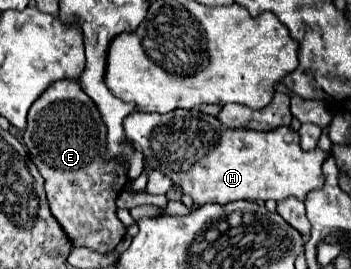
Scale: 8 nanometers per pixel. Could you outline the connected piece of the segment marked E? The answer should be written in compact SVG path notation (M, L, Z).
M56 81L34 101L28 111L24 145L46 181L50 211L74 245L98 253L112 251L126 235L126 225L116 215L116 197L130 179L124 157L106 159L106 125L78 81Z

